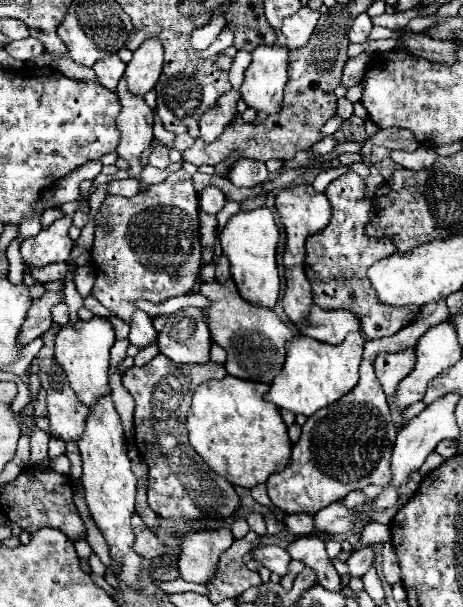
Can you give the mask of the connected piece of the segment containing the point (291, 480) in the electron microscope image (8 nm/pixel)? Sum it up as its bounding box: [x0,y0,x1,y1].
[266,360,398,514]

